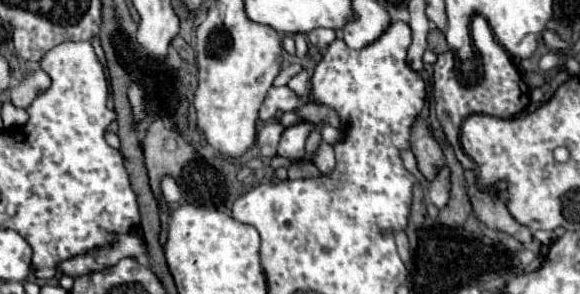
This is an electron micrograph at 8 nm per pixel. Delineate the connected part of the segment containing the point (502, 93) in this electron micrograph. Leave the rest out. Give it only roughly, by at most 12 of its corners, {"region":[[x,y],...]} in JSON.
{"region":[[483,16],[471,22],[481,78],[465,82],[453,52],[433,64],[437,120],[465,170],[459,130],[471,114],[511,118],[529,88]]}

